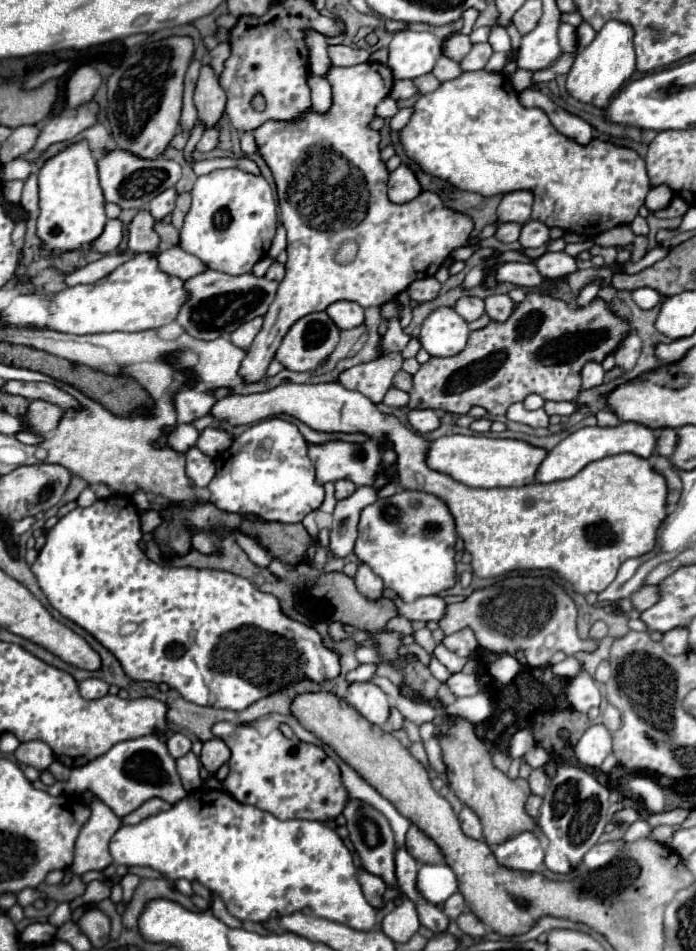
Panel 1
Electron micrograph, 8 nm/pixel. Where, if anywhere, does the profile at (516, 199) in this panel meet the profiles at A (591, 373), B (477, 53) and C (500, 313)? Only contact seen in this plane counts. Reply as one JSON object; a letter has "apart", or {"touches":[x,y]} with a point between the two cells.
{"A":"apart","B":"apart","C":"apart"}

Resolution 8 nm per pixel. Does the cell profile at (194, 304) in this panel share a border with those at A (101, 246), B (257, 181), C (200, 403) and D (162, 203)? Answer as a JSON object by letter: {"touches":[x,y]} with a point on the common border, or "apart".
{"A":"apart","B":{"touches":[228,273]},"C":"apart","D":"apart"}

